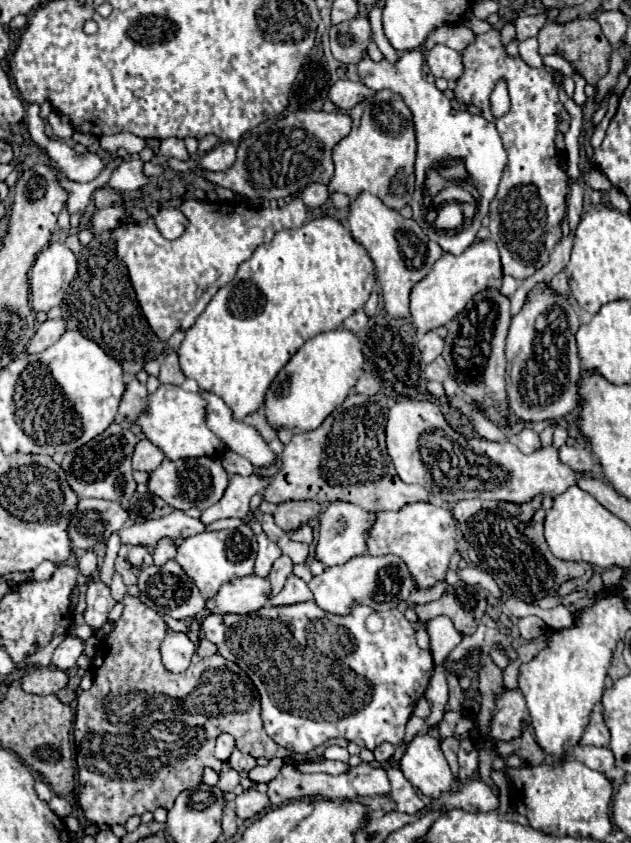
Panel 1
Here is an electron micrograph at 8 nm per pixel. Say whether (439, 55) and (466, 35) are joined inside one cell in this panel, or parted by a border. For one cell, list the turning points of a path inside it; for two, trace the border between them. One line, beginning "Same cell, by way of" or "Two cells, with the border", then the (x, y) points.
Two cells, with the border (424, 52), (431, 50), (436, 44), (444, 44), (444, 46), (449, 46), (450, 48), (453, 48), (454, 50), (457, 50), (458, 52), (462, 53)

